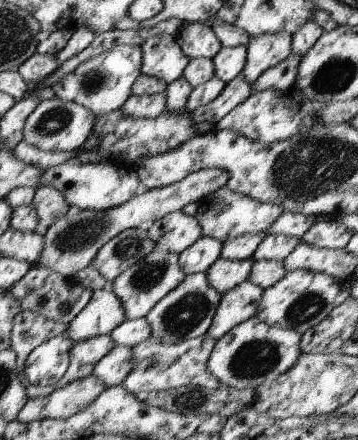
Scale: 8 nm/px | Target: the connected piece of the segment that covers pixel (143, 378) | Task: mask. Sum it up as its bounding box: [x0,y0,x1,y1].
[120,334,220,394]

